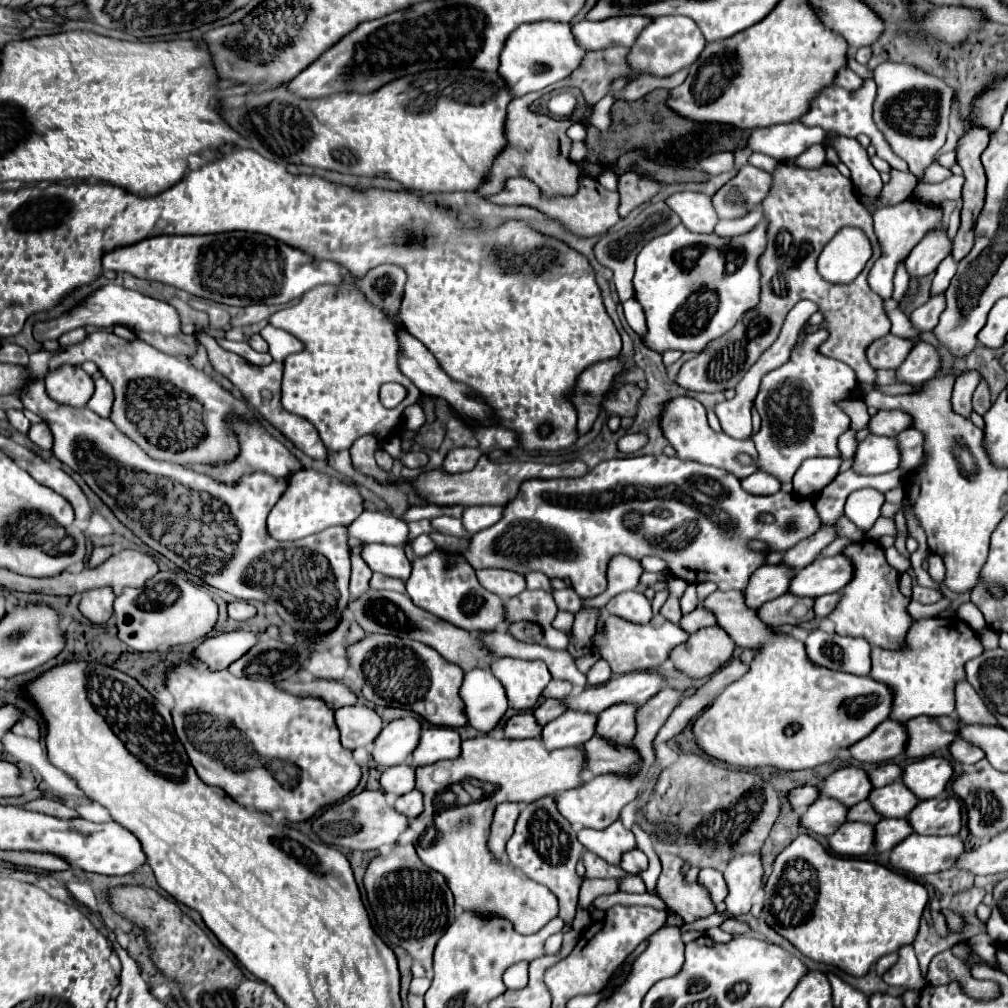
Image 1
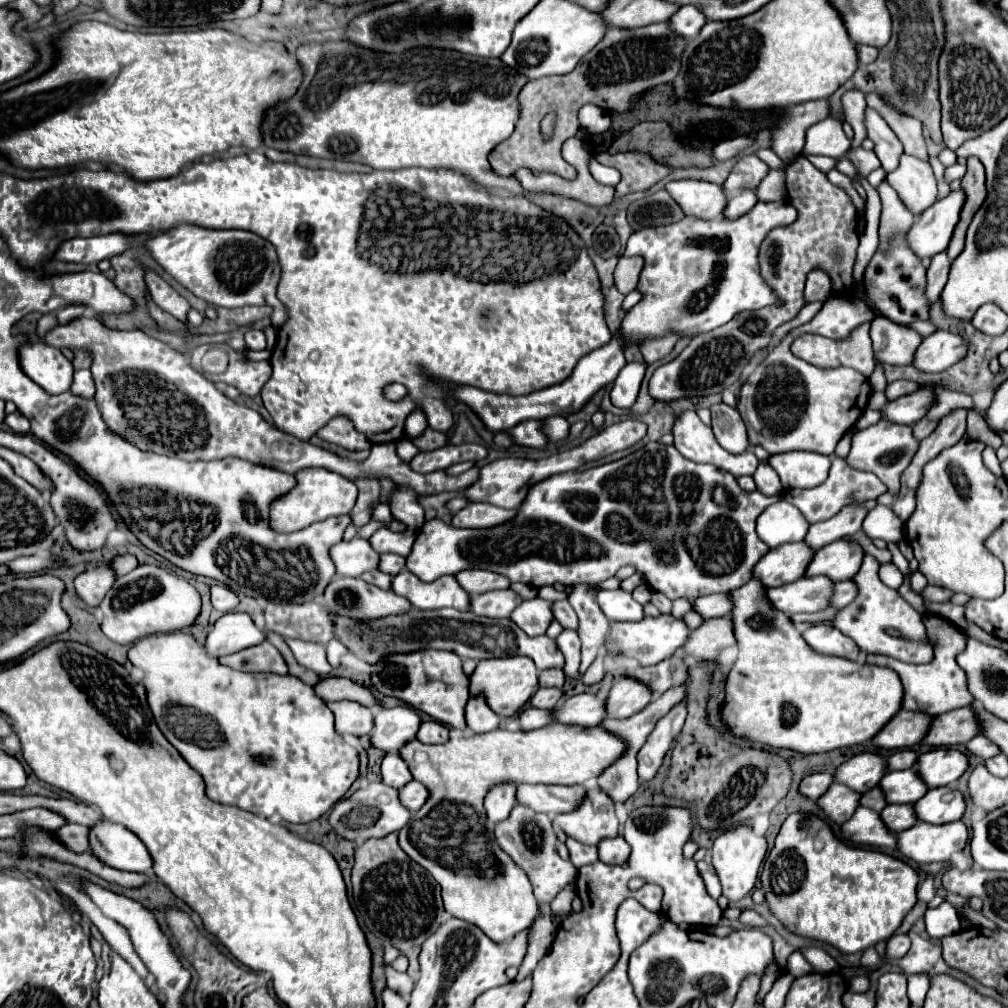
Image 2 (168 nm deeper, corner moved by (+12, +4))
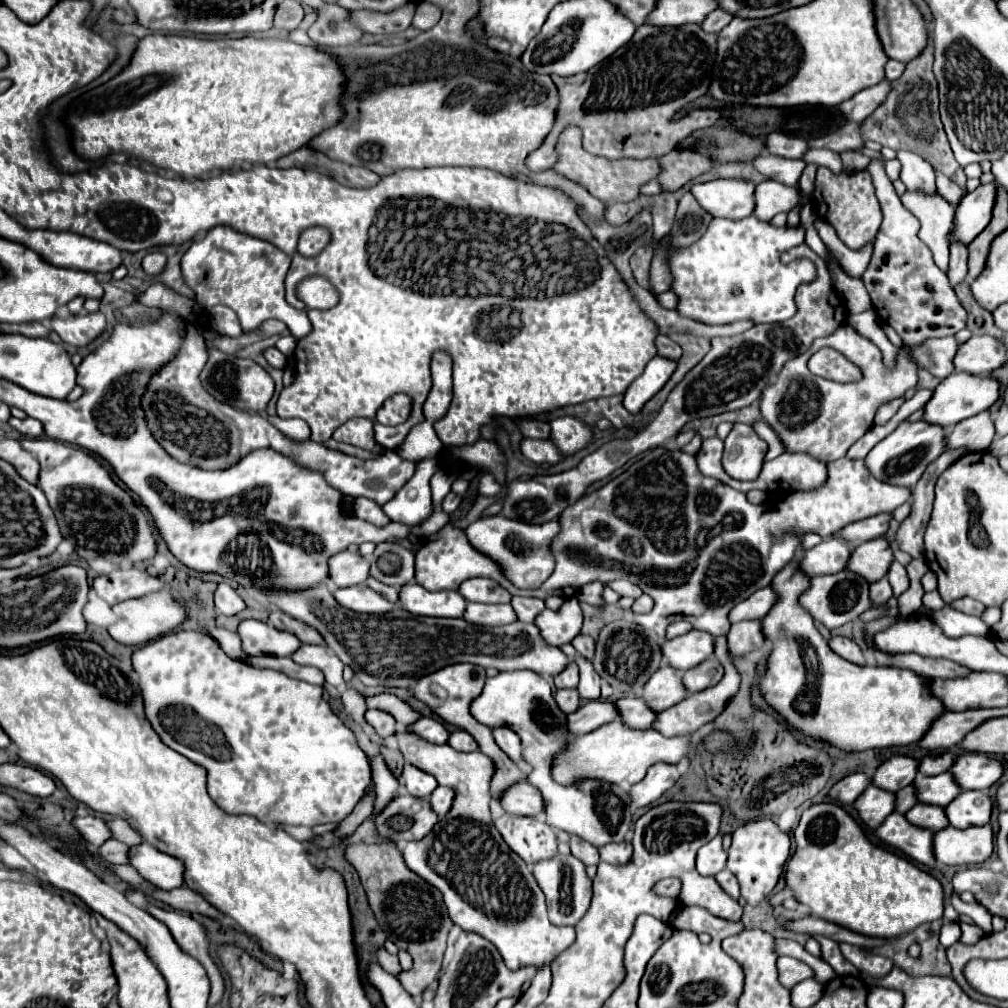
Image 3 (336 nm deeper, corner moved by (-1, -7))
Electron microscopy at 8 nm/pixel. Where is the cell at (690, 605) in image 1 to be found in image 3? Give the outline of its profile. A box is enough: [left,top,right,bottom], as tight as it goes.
[651,636,739,737]

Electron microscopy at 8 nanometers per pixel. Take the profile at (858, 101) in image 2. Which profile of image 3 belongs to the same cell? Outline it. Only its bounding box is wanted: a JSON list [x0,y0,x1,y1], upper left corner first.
[863,159,967,345]

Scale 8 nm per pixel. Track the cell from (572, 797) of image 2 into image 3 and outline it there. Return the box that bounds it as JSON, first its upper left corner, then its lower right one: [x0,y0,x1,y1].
[501,781,545,817]

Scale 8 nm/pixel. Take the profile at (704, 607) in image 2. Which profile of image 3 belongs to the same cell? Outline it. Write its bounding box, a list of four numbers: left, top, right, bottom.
[729,587,775,623]

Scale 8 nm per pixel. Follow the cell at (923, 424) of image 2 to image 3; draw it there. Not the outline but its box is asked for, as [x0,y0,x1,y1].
[945,411,995,451]

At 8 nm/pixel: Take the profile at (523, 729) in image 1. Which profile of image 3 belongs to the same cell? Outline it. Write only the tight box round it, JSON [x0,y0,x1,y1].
[565,701,617,736]

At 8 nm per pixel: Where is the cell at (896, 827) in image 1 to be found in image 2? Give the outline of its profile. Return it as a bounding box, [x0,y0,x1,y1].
[880,804,918,832]

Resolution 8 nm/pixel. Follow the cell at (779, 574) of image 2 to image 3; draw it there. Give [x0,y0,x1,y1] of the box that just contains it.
[799,535,851,579]

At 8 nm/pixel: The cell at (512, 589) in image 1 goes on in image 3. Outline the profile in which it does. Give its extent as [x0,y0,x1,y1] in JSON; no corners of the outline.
[459,577,511,603]

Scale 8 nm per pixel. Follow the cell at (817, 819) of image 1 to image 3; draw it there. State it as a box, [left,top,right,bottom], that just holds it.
[853,785,895,829]

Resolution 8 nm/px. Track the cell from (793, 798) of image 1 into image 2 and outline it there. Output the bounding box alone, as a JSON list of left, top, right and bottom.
[800,772,834,800]

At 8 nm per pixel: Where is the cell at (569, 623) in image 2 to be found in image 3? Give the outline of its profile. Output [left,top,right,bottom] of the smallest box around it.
[571,633,595,659]

